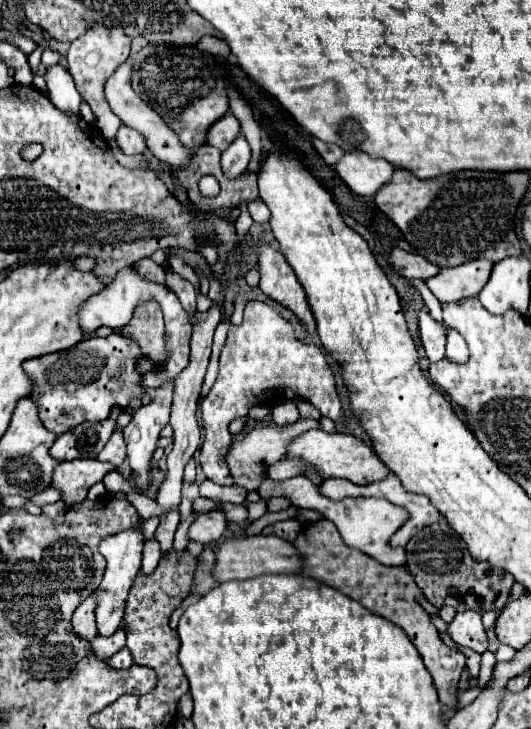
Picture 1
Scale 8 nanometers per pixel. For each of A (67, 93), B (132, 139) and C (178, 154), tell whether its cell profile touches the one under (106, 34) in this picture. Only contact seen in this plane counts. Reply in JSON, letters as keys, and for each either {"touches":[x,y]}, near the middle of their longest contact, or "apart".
{"A":{"touches":[74,84]},"B":{"touches":[118,147]},"C":{"touches":[106,98]}}

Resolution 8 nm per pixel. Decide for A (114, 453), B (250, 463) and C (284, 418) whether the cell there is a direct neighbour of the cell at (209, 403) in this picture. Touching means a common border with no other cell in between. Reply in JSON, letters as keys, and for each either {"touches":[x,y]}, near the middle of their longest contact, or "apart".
{"A":"apart","B":{"touches":[227,463]},"C":{"touches":[281,400]}}

